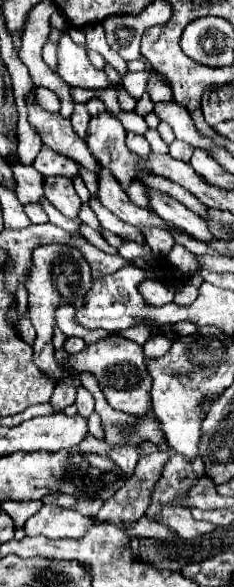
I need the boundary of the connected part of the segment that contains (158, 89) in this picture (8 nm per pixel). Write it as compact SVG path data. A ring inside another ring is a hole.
M147 69L147 71L151 75L147 91L153 97L153 101L155 103L159 103L159 101L173 101L173 91L169 89L169 83L161 75L155 75L151 69Z

